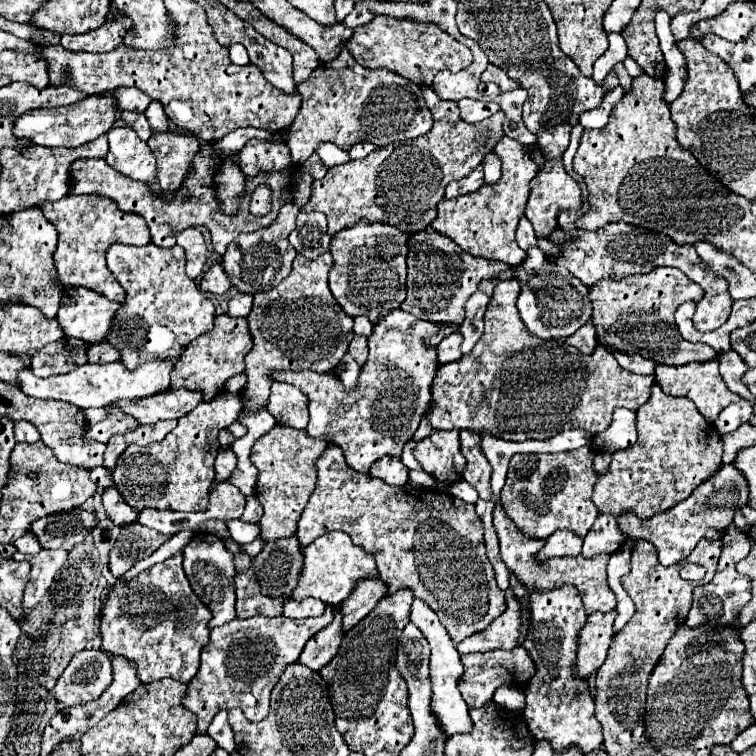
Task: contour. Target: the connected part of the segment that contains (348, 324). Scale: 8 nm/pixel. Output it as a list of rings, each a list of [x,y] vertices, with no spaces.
[[[323,253],[317,259],[305,259],[303,255],[297,255],[293,261],[293,271],[287,279],[283,279],[271,291],[255,295],[253,309],[247,317],[255,347],[245,357],[247,385],[241,391],[245,409],[265,407],[271,387],[269,371],[311,369],[323,373],[335,369],[345,355],[353,339],[353,319],[341,309],[329,291],[327,273],[331,263],[331,253]]]

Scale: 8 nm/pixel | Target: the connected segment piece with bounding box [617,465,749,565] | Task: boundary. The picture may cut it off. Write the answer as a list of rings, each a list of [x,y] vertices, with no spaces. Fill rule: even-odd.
[[[723,465],[711,479],[703,481],[691,497],[677,503],[669,513],[659,513],[657,517],[651,517],[649,521],[637,521],[633,513],[627,513],[625,517],[617,517],[621,531],[627,539],[645,539],[651,541],[657,547],[661,565],[675,565],[683,561],[699,543],[699,539],[705,535],[705,529],[727,529],[733,521],[733,515],[737,509],[749,505],[749,487],[743,477],[743,473],[735,465]]]

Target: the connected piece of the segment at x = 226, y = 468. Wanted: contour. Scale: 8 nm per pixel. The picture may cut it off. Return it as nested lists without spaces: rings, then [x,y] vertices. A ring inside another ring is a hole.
[[[221,449],[219,455],[217,455],[217,461],[215,461],[215,471],[217,471],[217,479],[223,479],[227,481],[231,477],[231,473],[235,471],[237,467],[237,457],[231,449]]]

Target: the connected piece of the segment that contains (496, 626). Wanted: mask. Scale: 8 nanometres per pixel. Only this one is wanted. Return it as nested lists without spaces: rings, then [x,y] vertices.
[[[507,591],[507,611],[493,621],[493,625],[473,637],[467,637],[461,645],[457,645],[459,653],[487,653],[495,649],[513,649],[517,647],[521,631],[521,603],[517,595]]]

